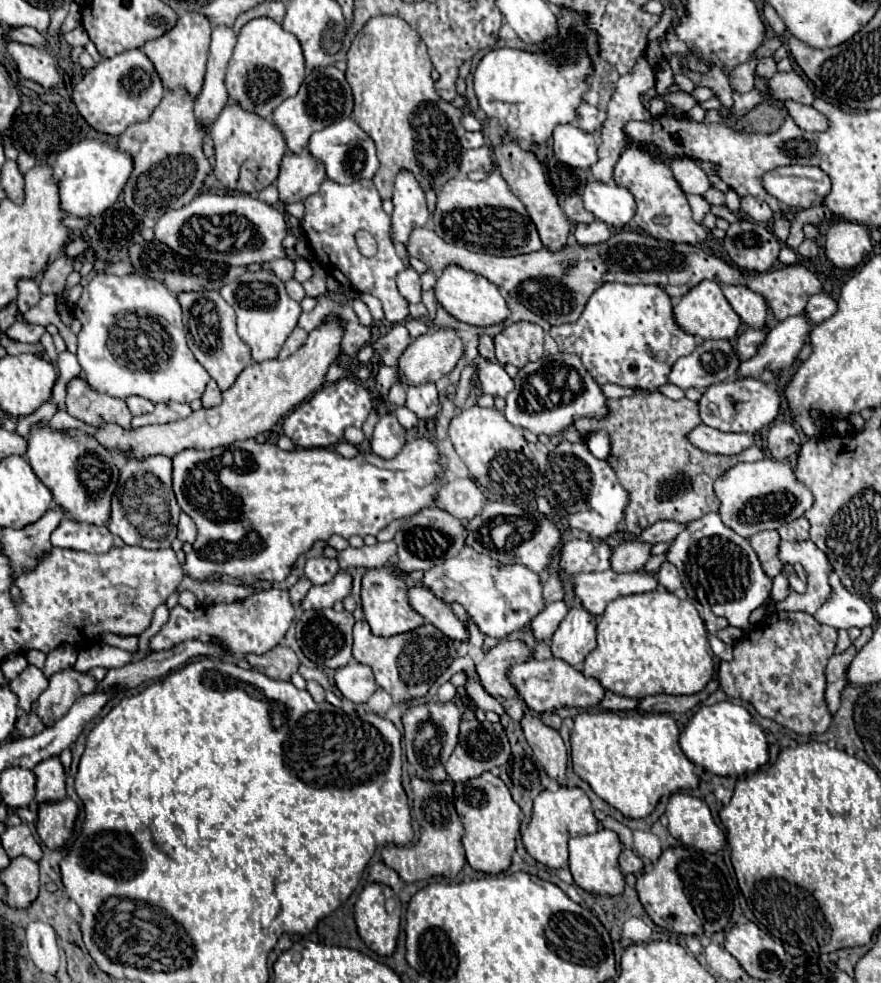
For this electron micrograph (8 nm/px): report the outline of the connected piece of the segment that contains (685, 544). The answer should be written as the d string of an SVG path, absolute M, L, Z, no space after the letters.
M711 512L689 522L671 542L667 560L679 570L683 586L691 598L695 598L701 606L711 608L715 616L727 618L731 626L741 630L751 628L749 614L769 600L773 580L763 572L749 540L725 526L719 512Z

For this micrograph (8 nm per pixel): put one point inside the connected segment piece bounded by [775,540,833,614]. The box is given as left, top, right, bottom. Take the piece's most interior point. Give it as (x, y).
(816, 565)

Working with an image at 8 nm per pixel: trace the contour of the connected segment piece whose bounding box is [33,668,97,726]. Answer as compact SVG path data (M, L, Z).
M75 668L59 670L49 678L49 688L33 704L33 712L41 716L45 726L53 726L75 704L81 694L89 694L97 688L97 680Z

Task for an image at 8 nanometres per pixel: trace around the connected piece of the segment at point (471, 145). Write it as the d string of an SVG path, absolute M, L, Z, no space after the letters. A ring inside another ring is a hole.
M481 131L466 132L460 139L460 144L463 149L476 149L485 144L484 135Z

